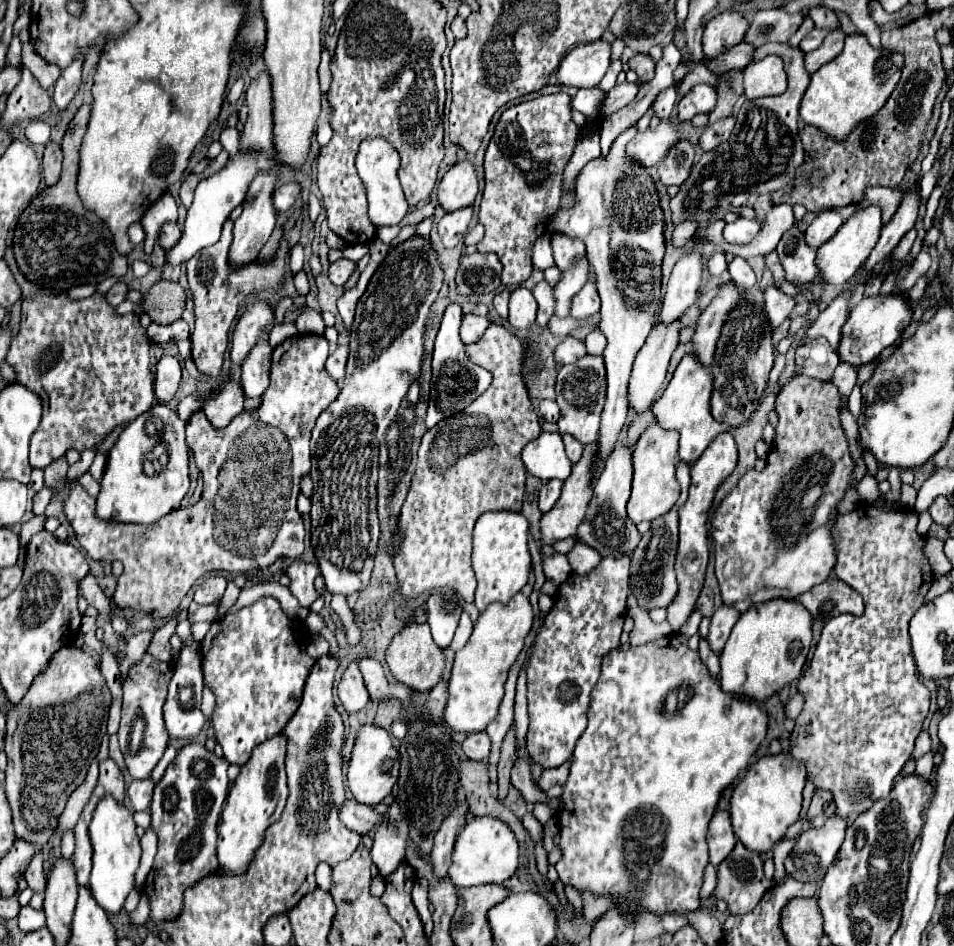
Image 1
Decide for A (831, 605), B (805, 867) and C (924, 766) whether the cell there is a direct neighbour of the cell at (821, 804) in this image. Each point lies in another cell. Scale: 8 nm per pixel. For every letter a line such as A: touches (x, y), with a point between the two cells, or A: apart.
A: apart
B: touches (823, 823)
C: apart

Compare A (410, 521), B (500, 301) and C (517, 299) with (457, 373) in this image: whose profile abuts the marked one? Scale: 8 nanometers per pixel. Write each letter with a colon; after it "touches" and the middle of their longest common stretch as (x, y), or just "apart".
A: touches (478, 396)
B: apart
C: apart

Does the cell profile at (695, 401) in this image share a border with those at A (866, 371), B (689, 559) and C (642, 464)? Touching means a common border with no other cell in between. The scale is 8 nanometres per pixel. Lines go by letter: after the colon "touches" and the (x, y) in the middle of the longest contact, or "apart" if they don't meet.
A: apart
B: touches (709, 445)
C: touches (675, 431)

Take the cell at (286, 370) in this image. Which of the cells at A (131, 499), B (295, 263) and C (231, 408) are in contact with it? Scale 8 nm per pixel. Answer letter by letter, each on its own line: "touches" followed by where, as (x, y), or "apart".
A: touches (130, 522)
B: apart
C: touches (211, 423)

